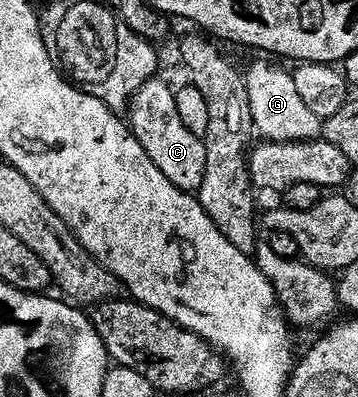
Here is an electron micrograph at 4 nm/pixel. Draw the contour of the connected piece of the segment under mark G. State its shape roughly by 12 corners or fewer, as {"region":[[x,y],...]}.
{"region":[[270,59],[246,69],[264,141],[317,140],[324,121],[290,71]]}

